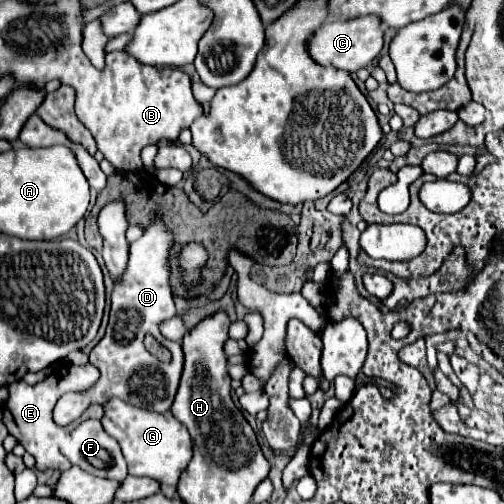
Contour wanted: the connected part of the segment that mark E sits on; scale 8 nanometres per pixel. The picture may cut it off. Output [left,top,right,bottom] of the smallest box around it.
[2,365,98,471]

